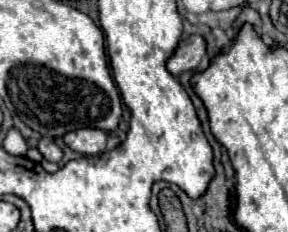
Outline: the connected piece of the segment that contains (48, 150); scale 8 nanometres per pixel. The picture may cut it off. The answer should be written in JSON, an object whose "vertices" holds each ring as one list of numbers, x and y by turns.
{"vertices":[[42,138,42,140,38,142,38,150,40,150,40,154,42,154,48,162,60,162,60,160,62,160,62,150,54,144,52,138]]}

